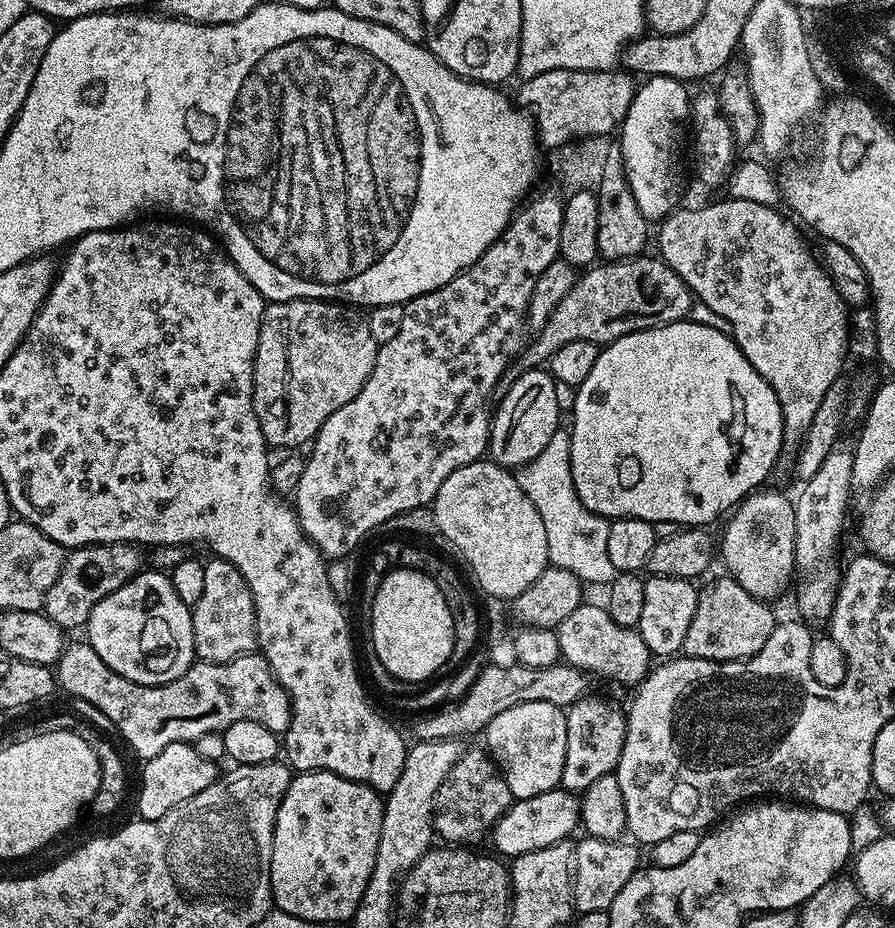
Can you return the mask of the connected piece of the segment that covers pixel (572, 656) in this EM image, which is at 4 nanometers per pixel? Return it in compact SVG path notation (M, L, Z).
M581 602L574 614L567 616L554 630L563 663L570 664L585 674L597 672L598 675L609 676L620 684L639 685L648 675L654 660L646 642L642 642L635 627L623 628L614 622L607 607L600 605L599 608L596 604L588 603Z

